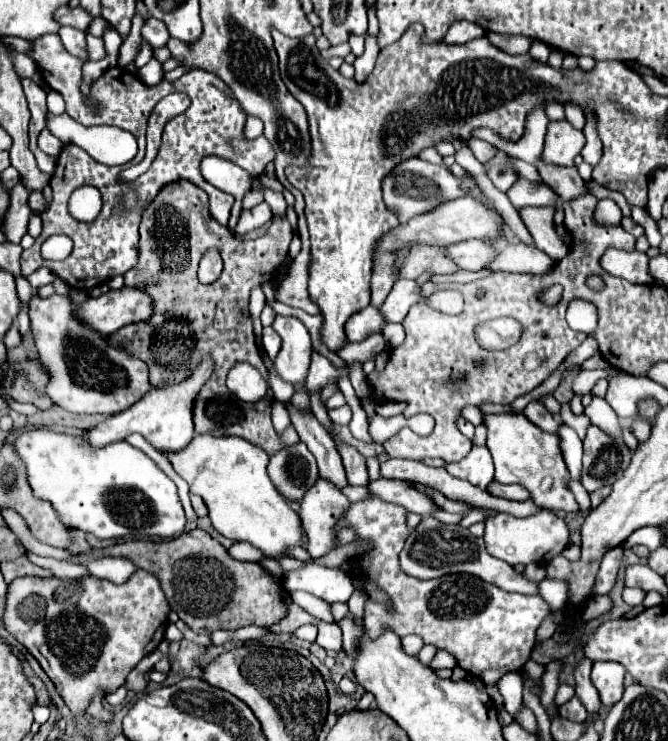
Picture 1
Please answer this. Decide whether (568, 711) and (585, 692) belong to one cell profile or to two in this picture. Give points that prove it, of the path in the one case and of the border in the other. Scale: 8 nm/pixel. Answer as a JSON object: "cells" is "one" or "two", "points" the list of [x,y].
{"cells":"two","points":[[575,697],[584,705],[584,708],[586,708],[589,715]]}

